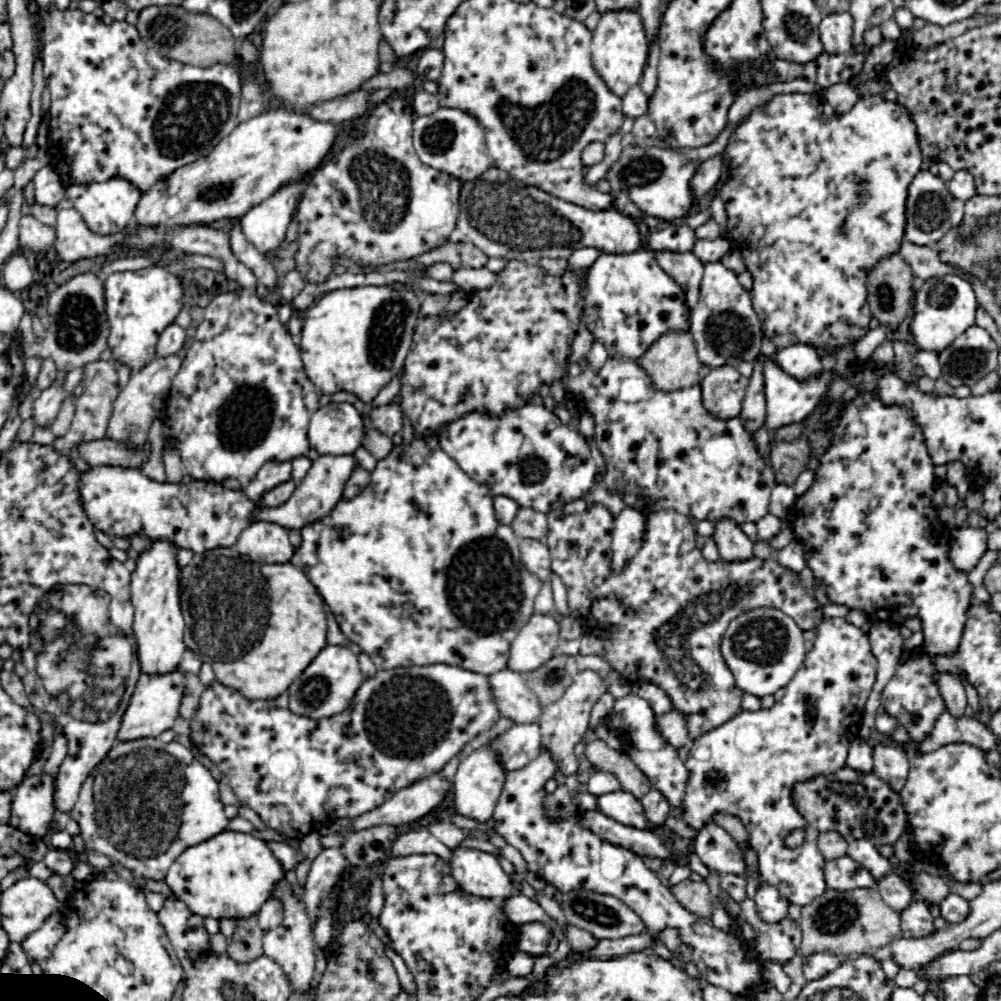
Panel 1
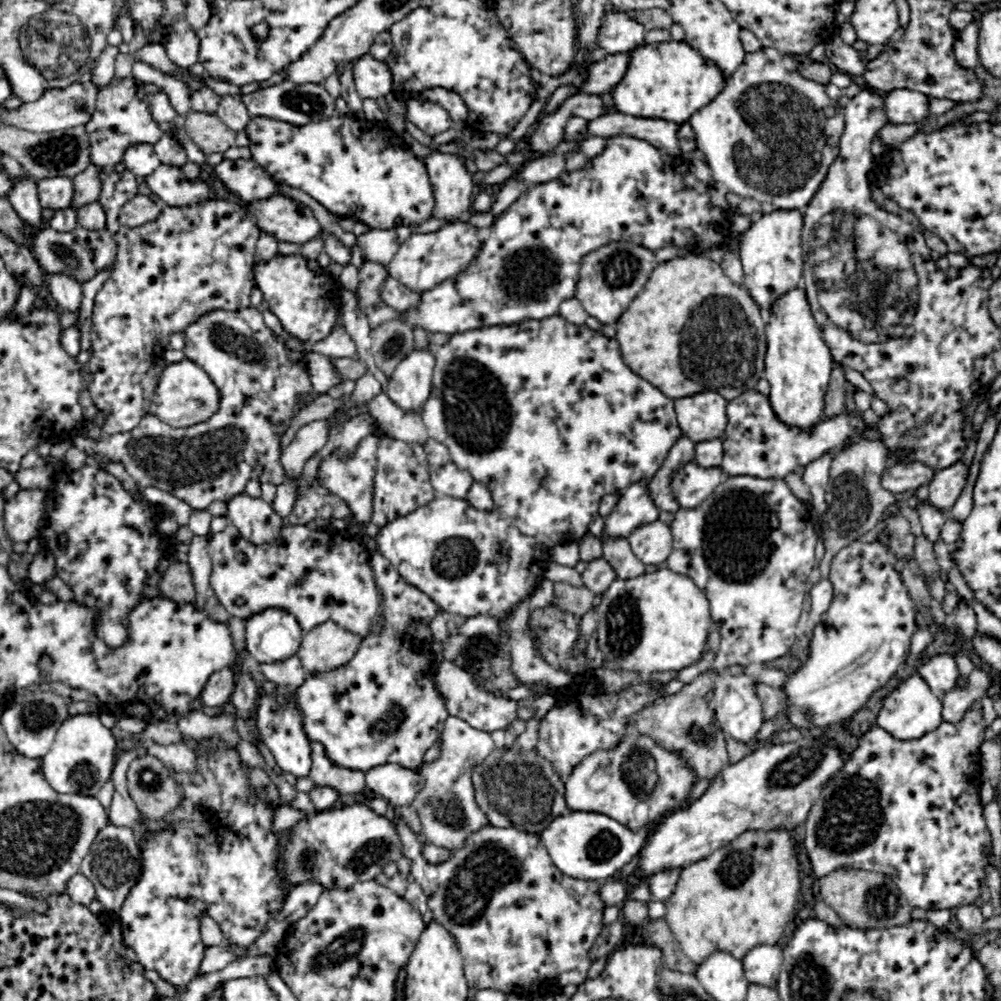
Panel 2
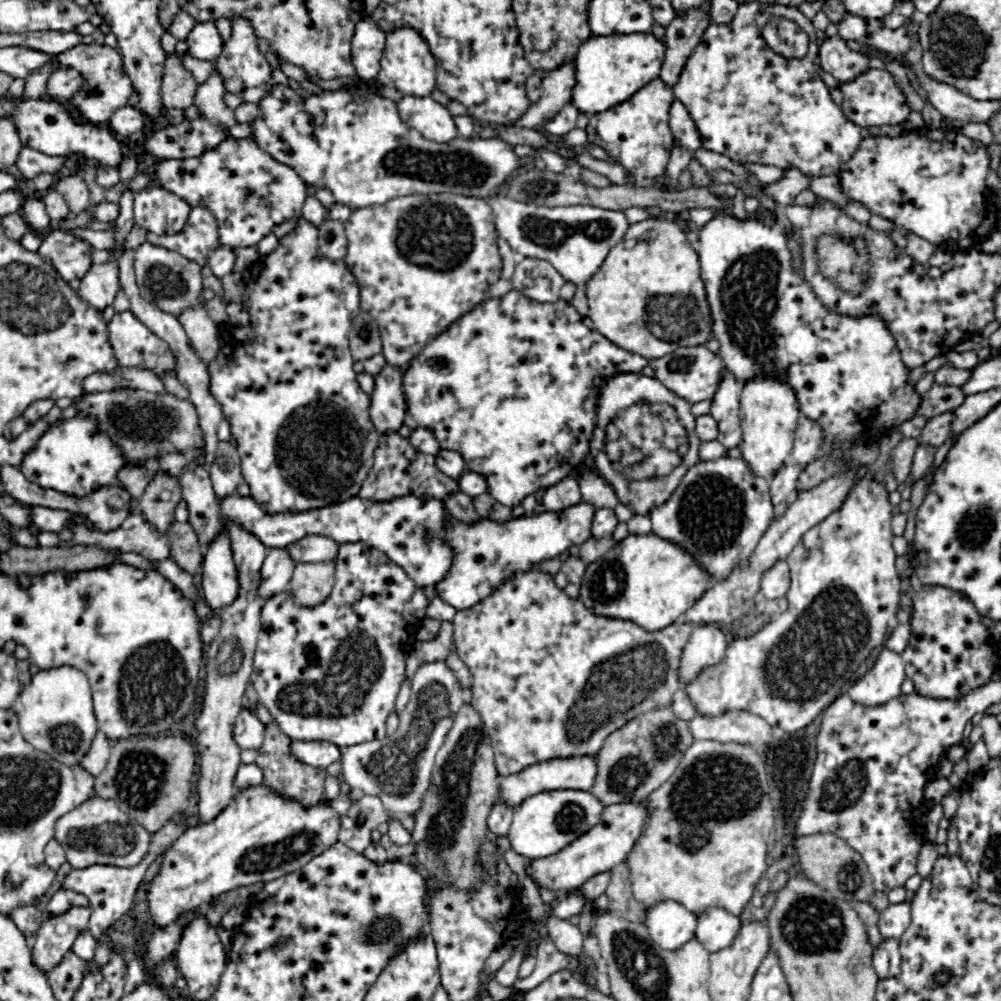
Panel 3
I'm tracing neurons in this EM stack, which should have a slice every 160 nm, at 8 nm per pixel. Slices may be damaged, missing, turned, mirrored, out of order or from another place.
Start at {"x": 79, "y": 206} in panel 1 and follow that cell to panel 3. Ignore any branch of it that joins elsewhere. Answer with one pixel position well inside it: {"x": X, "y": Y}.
{"x": 884, "y": 683}

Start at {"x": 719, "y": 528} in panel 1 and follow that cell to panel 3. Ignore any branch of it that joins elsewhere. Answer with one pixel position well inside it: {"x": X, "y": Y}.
{"x": 229, "y": 660}

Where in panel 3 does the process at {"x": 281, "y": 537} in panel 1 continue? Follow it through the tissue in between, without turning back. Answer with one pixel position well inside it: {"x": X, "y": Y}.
{"x": 694, "y": 373}

